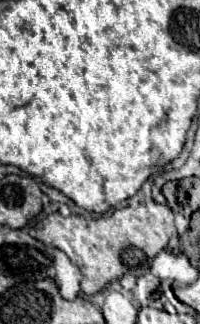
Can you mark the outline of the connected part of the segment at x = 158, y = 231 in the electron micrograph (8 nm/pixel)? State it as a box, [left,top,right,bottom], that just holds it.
[30,202,178,296]

